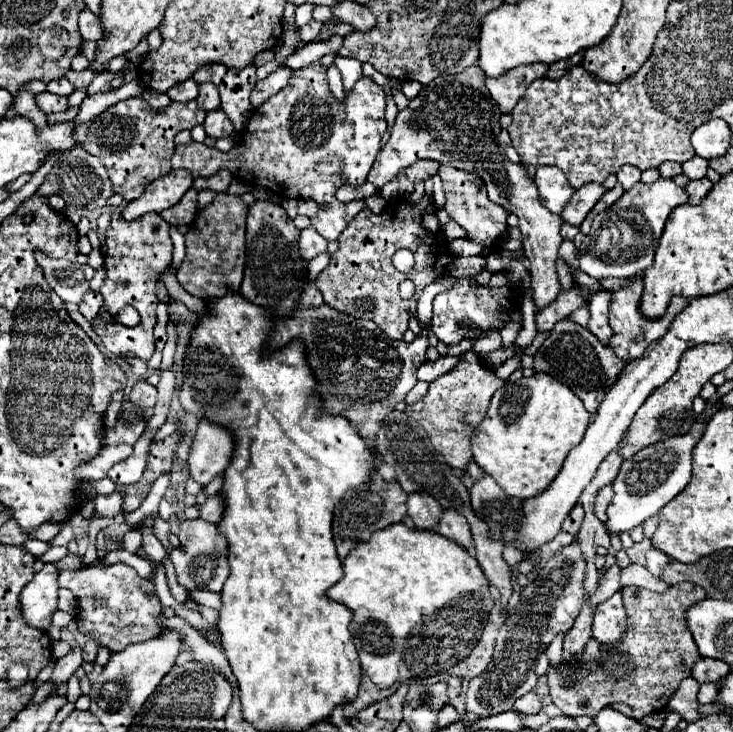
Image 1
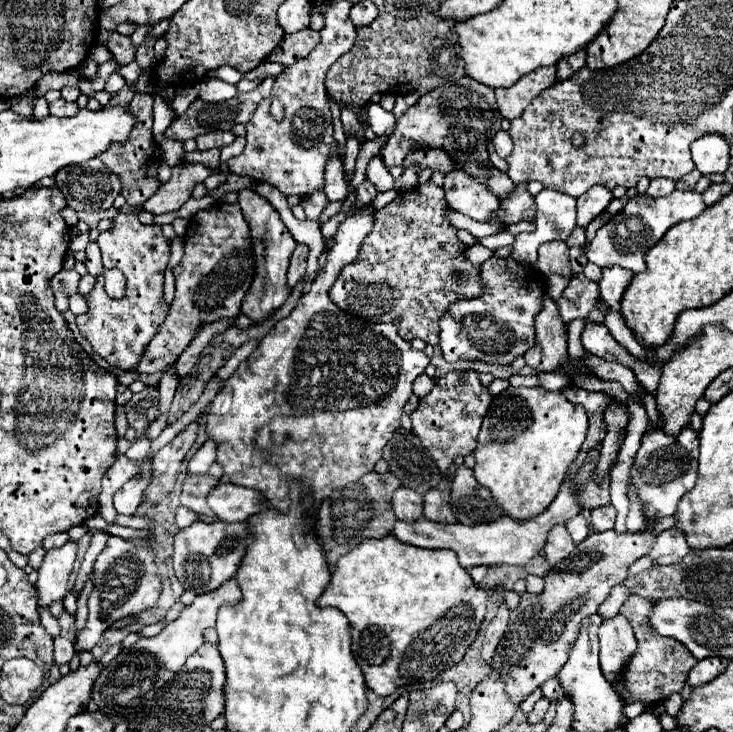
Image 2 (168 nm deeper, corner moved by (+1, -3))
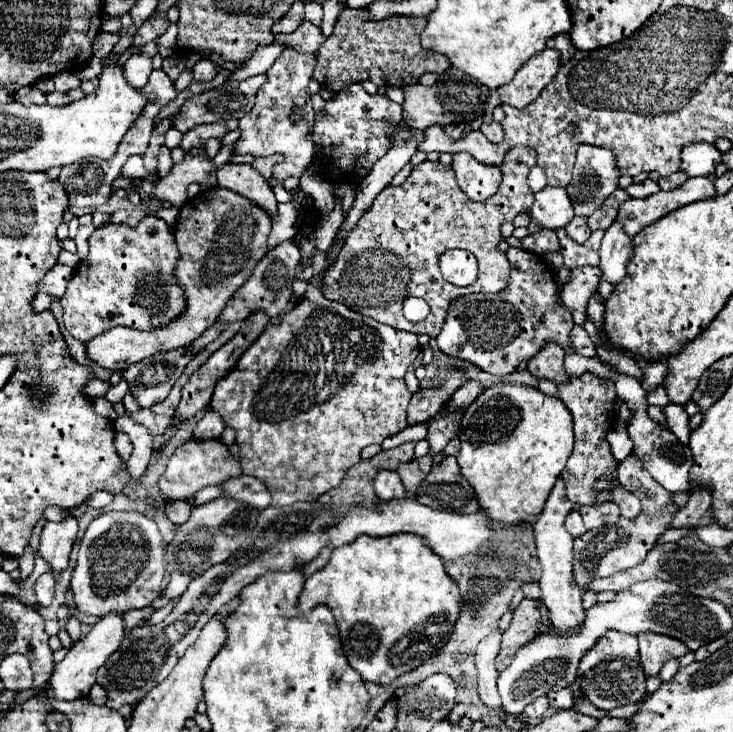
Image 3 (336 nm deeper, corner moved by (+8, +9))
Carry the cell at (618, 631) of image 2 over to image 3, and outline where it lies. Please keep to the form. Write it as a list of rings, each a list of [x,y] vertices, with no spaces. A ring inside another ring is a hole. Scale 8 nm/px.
[[[608,632],[604,640],[600,640],[600,644],[596,644],[596,648],[592,648],[592,652],[588,652],[588,656],[584,656],[580,662],[580,678],[582,696],[600,710],[612,710],[624,704],[640,702],[646,696],[646,674],[640,664],[636,636]]]

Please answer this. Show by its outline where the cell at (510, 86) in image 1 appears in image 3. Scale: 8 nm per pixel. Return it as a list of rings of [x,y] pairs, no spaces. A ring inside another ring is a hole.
[[[544,50],[532,56],[520,72],[516,72],[514,80],[500,86],[496,92],[500,94],[502,104],[510,104],[514,108],[526,108],[530,102],[534,102],[542,88],[546,88],[552,82],[552,76],[556,76],[560,68],[560,52],[558,50]]]

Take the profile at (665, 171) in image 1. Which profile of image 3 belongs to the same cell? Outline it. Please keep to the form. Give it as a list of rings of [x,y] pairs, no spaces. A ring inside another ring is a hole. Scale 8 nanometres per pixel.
[[[650,178],[644,180],[644,182],[640,182],[640,184],[632,184],[632,186],[626,188],[626,192],[630,194],[630,198],[648,198],[648,196],[656,194],[658,190],[660,190],[658,182],[650,180]]]

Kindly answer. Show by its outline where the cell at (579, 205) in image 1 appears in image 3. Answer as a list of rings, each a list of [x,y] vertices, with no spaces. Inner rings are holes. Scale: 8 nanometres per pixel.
[[[580,144],[574,164],[574,176],[572,182],[566,186],[576,216],[590,216],[596,208],[600,208],[600,204],[618,188],[618,178],[620,178],[620,170],[616,164],[616,156],[610,150]]]

